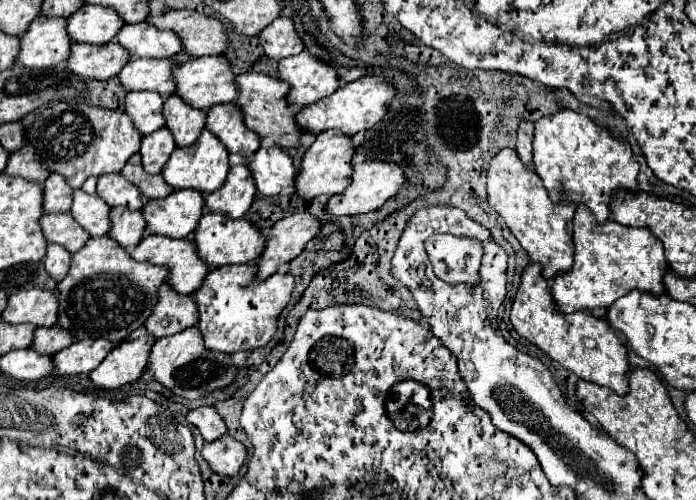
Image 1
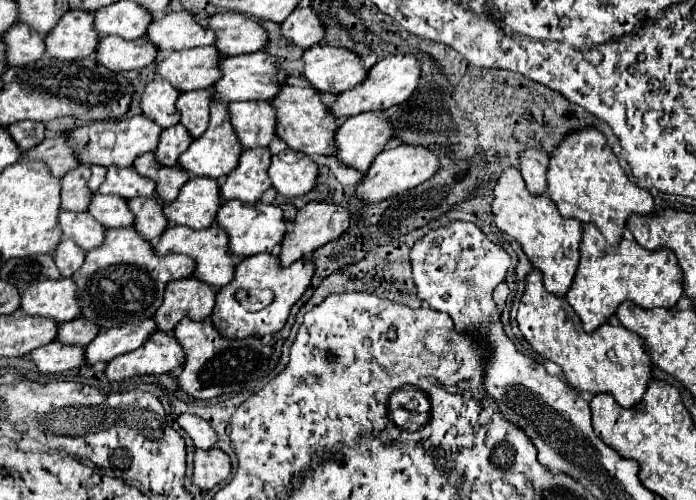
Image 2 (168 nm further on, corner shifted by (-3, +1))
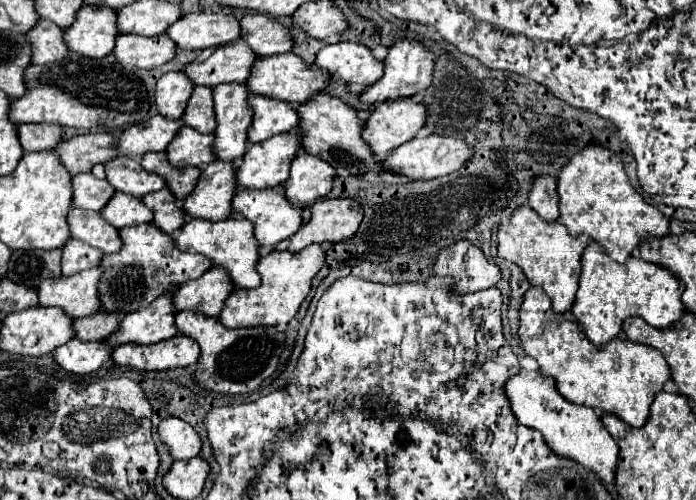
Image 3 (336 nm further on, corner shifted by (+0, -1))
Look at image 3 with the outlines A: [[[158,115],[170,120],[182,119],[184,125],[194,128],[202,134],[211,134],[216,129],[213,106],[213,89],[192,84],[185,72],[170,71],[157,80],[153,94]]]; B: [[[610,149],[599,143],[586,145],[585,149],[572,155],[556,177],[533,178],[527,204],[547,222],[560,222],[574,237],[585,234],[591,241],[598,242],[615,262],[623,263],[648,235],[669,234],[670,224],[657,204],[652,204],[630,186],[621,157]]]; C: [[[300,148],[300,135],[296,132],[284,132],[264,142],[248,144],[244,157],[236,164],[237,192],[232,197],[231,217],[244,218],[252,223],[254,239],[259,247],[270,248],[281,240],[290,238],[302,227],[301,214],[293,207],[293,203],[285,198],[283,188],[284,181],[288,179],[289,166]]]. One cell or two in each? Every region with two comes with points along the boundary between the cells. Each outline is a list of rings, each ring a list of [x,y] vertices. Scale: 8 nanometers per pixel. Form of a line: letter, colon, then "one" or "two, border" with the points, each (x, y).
A: two, border (195, 86), (181, 115), (182, 118)
B: two, border (555, 177), (556, 193), (558, 196), (557, 220)
C: two, border (282, 185), (279, 184), (266, 189), (237, 189)

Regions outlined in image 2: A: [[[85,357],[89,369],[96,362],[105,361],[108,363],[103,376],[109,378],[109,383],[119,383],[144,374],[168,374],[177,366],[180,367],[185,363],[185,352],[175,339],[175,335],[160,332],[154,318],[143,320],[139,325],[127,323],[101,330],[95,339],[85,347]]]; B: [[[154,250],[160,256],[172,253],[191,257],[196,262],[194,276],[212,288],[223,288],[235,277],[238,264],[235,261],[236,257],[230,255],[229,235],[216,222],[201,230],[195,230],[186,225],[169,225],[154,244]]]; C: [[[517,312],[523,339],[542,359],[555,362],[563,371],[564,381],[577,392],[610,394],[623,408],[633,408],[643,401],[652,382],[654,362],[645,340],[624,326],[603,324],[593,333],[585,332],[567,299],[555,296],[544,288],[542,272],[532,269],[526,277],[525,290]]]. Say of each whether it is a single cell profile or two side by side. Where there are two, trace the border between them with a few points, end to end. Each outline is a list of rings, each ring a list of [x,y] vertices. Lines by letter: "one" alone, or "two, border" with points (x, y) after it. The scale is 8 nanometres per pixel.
A: two, border (157, 330), (135, 349), (121, 353), (107, 362)
B: one
C: one

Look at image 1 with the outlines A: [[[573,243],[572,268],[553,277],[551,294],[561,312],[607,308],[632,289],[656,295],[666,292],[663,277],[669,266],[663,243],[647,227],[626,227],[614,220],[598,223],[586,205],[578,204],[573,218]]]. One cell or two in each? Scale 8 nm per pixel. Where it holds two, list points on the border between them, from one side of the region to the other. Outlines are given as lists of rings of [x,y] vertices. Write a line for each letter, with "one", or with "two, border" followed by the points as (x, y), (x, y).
A: one

